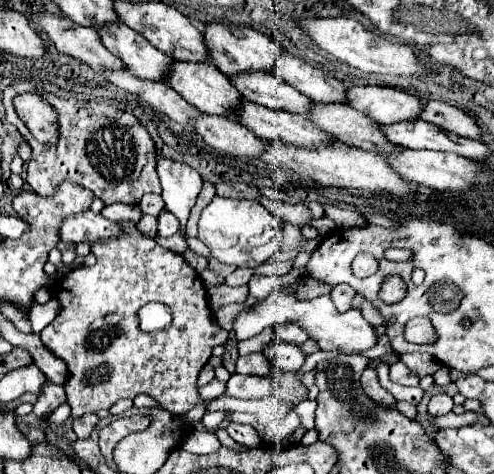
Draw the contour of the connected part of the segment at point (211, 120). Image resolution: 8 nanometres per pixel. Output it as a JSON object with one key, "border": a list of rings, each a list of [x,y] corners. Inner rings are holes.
{"border":[[[199,113],[199,119],[195,119],[195,131],[205,139],[205,143],[221,153],[259,157],[267,149],[255,133],[233,119],[219,119],[219,115]]]}

